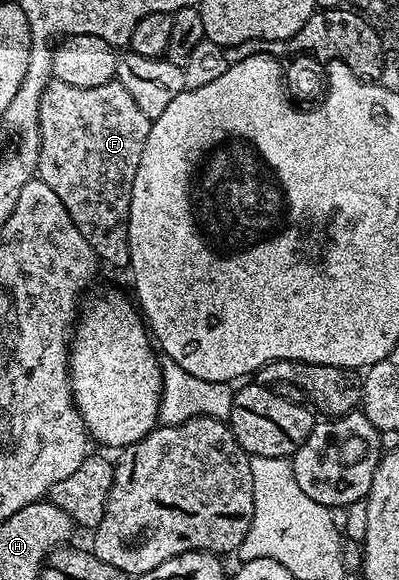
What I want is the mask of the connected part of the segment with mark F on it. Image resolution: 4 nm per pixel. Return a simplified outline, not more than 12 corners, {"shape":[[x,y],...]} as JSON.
{"shape":[[57,78],[37,178],[96,260],[131,262],[133,181],[152,120],[118,81]]}

